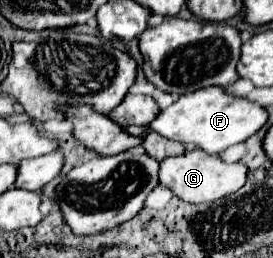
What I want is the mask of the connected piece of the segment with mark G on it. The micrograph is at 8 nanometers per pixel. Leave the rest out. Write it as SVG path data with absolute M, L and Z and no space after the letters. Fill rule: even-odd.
M189 149L179 157L167 157L165 161L161 161L159 179L179 199L187 203L203 203L221 199L241 189L247 181L247 167L243 163L225 163L219 155L209 155L203 149Z

